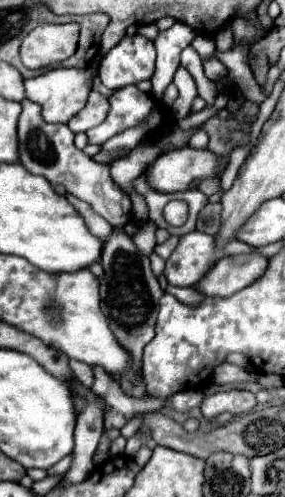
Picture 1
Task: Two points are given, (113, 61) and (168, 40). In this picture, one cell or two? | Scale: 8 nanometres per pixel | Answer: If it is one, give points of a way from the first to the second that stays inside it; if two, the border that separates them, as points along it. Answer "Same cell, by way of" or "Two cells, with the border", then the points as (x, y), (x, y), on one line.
Two cells, with the border (150, 80), (152, 79), (152, 76), (155, 72), (155, 61), (157, 56), (157, 52), (153, 41)

